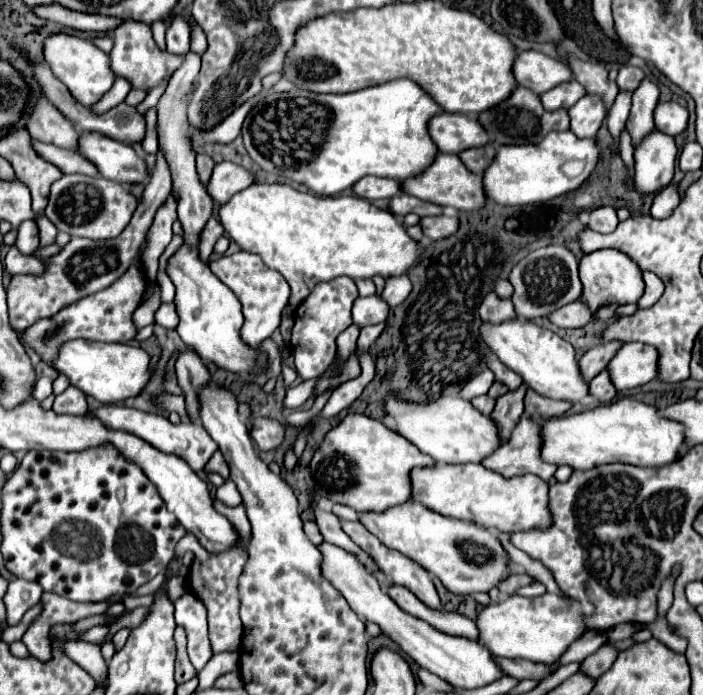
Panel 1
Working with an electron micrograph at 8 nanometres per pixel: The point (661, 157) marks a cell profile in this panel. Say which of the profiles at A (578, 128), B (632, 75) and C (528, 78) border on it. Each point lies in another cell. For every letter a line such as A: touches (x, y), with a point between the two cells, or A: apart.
A: apart
B: apart
C: apart

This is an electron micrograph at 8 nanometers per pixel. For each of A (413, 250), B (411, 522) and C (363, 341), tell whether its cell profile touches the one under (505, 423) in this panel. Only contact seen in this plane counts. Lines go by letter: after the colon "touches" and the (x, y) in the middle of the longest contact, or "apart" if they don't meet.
A: apart
B: apart
C: apart

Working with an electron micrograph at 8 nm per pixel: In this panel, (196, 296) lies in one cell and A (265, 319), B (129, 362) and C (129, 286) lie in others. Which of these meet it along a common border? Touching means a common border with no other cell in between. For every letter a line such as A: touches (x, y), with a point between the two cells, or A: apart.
A: touches (239, 303)
B: apart
C: apart

